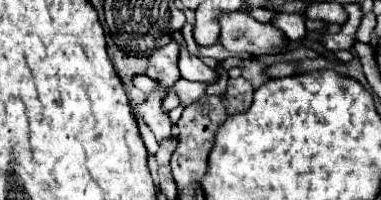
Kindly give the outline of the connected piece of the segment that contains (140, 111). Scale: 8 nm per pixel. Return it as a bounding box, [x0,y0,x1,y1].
[135,93,173,141]

